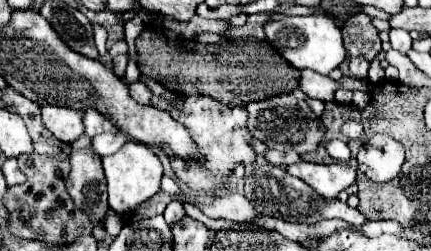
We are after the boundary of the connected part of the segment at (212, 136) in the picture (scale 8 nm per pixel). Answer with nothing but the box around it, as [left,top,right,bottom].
[151,96,255,190]

